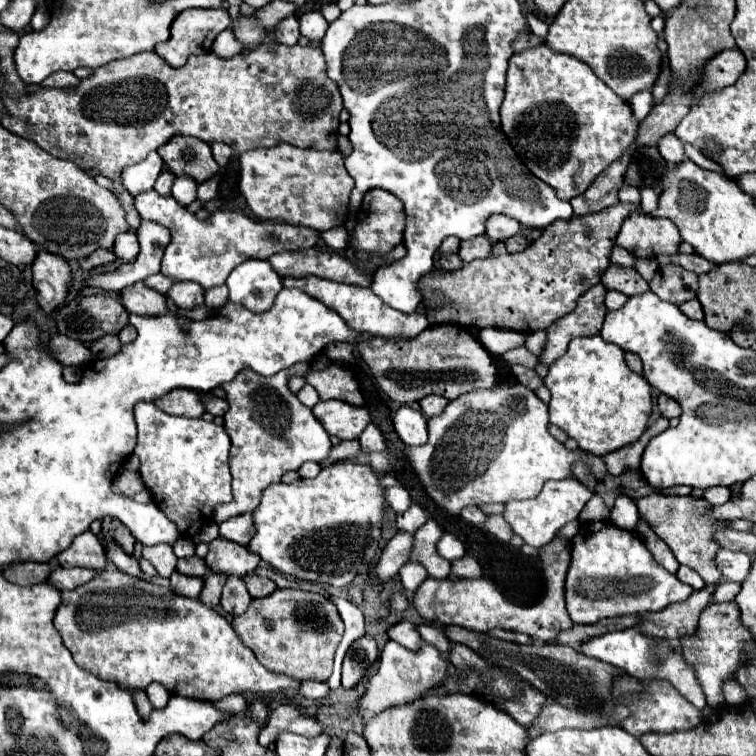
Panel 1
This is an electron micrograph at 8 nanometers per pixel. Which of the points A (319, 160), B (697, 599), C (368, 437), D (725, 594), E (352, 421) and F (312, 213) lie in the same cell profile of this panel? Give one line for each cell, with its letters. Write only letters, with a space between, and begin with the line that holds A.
A F
B
C
D
E

